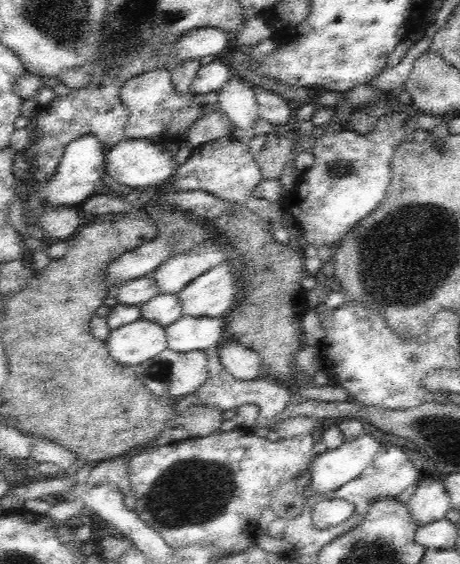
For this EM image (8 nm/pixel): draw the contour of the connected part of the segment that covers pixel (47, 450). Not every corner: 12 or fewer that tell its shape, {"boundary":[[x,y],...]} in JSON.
{"boundary":[[28,434],[30,457],[57,464],[61,473],[80,470],[77,457],[58,444]]}

